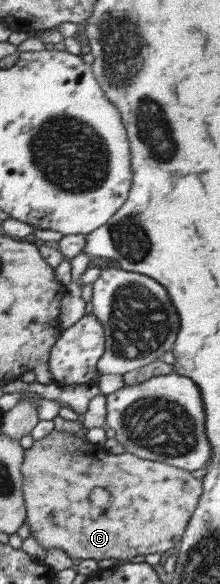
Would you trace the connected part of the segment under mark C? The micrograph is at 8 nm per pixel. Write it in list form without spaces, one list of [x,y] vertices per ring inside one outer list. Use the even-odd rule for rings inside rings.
[[[53,429],[44,438],[37,440],[26,450],[23,467],[21,472],[24,475],[24,498],[28,506],[28,527],[35,540],[47,552],[52,549],[62,549],[67,552],[71,558],[81,560],[92,559],[96,562],[101,560],[128,560],[132,557],[146,556],[154,553],[163,554],[169,552],[171,548],[177,548],[181,543],[189,522],[192,521],[193,514],[197,506],[200,505],[200,499],[204,495],[204,483],[196,479],[192,472],[169,465],[168,463],[158,462],[157,460],[143,459],[134,453],[123,452],[122,454],[113,455],[104,446],[93,445],[85,436],[77,437],[73,432],[59,431]],[[103,487],[110,493],[110,501],[105,506],[95,507],[89,500],[89,495],[93,489]]]

